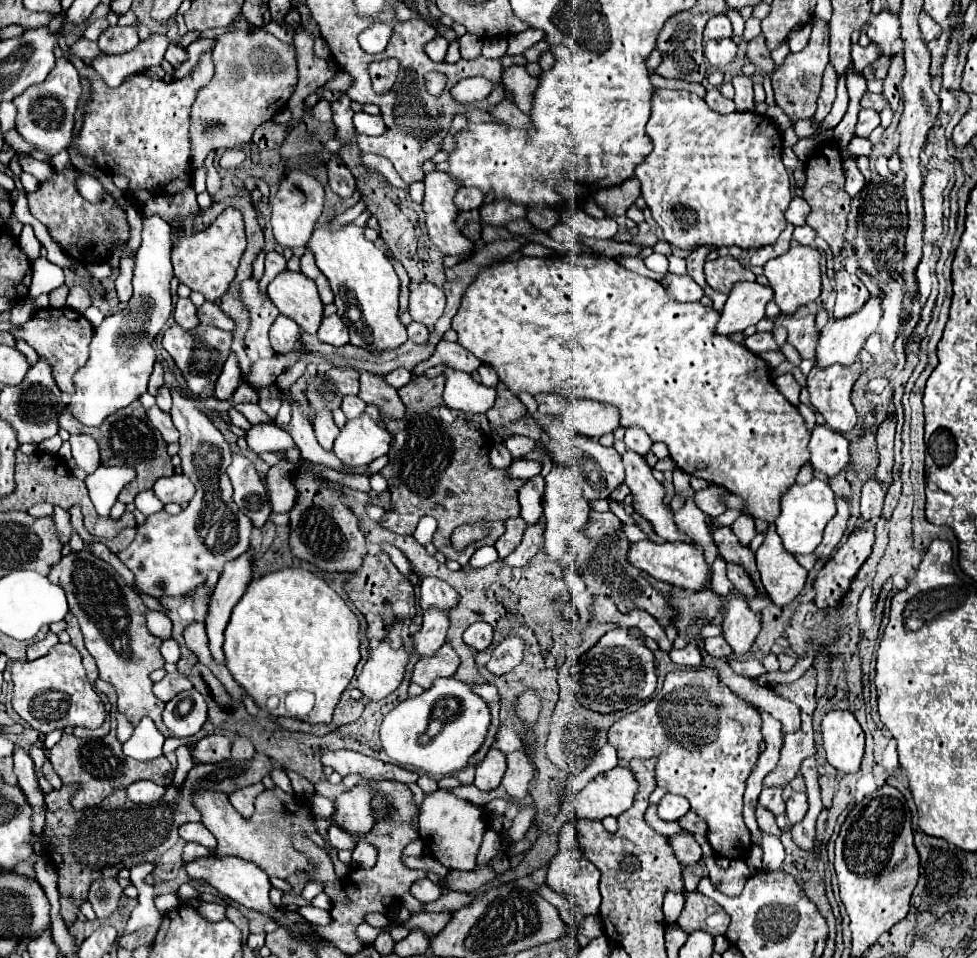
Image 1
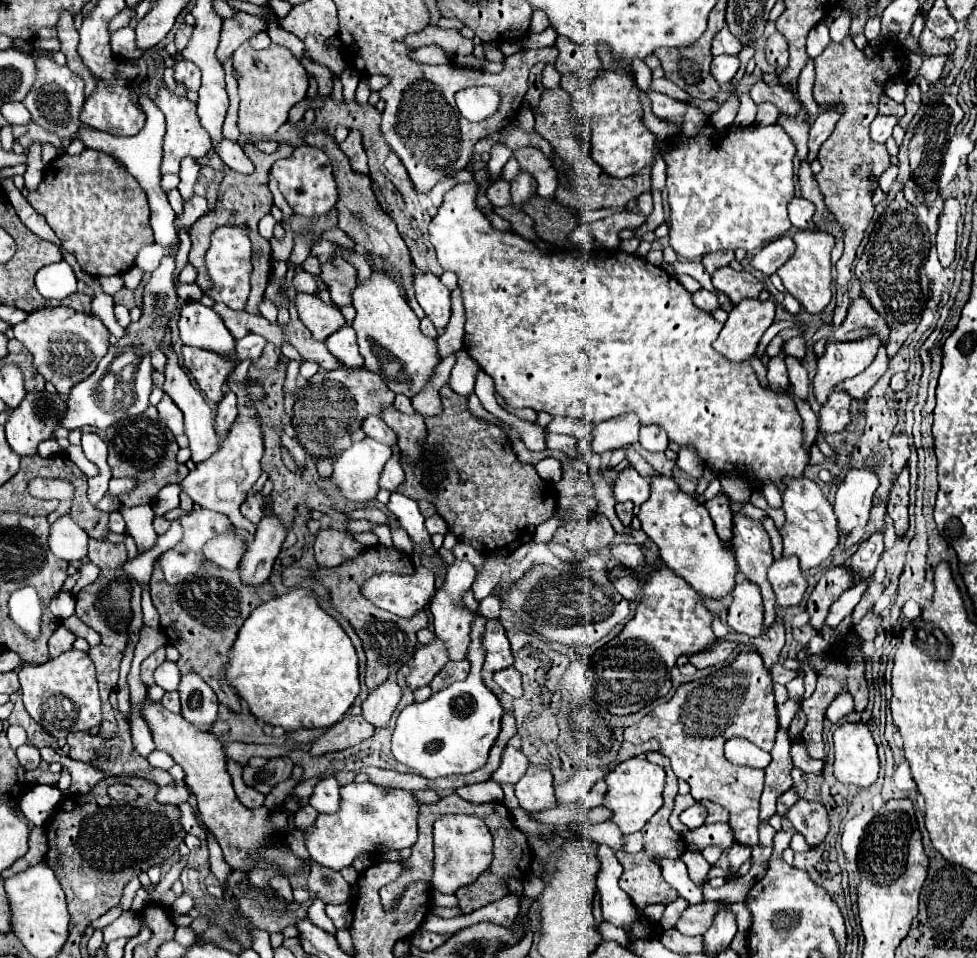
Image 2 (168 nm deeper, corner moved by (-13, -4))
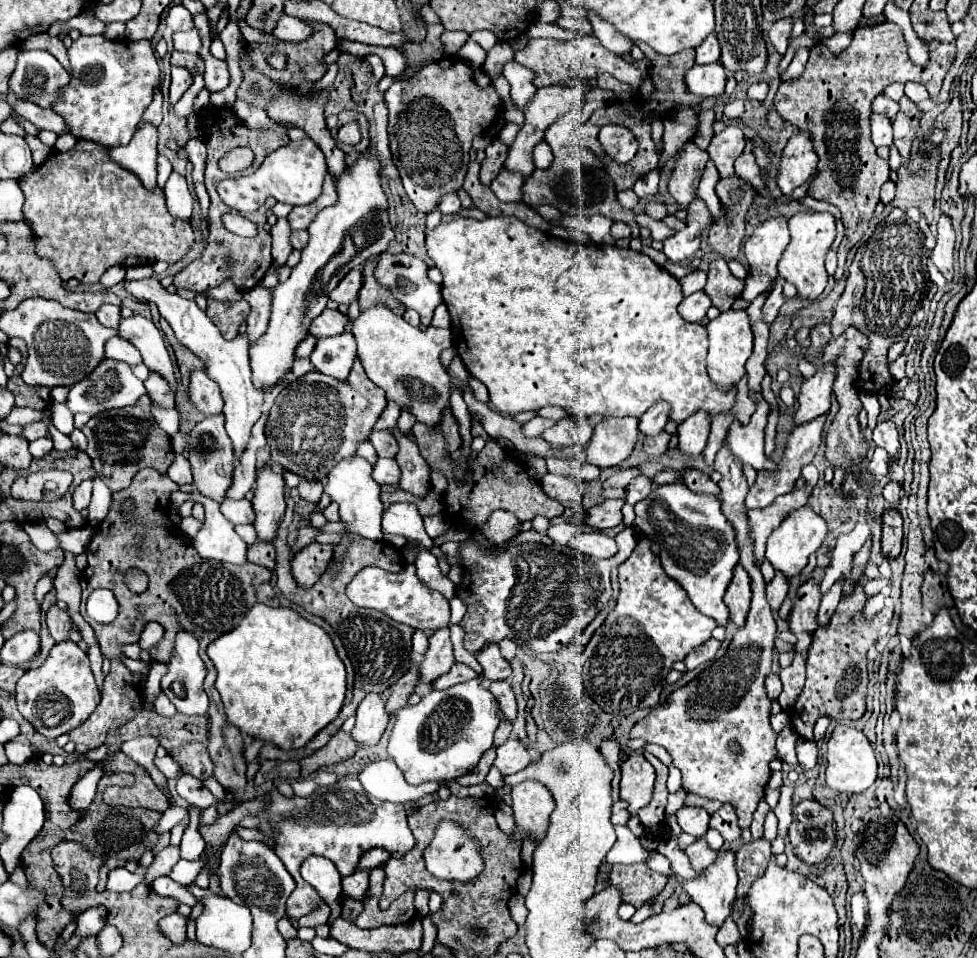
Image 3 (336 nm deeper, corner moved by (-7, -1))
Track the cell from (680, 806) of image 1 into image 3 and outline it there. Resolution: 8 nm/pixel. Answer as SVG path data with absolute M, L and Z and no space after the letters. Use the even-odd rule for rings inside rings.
M683 806L675 812L677 822L681 826L683 832L693 834L697 838L701 838L707 832L707 824L709 824L709 814L703 808L697 806Z

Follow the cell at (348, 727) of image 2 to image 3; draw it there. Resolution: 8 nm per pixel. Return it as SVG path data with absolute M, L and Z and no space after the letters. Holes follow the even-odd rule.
M335 732L333 738L329 740L329 744L325 744L321 750L317 750L315 754L303 758L299 764L301 764L301 776L307 778L311 772L315 772L317 768L321 766L329 766L329 764L335 764L335 762L341 762L349 756L353 756L357 750L357 742L355 738L351 736L351 732Z

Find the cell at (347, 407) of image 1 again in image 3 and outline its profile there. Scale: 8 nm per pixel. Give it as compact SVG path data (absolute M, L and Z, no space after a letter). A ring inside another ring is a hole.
M371 430L369 442L375 446L379 456L393 458L397 454L397 440L393 438L393 434L389 430Z

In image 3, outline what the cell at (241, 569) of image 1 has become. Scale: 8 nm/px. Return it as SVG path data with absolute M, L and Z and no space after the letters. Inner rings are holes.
M269 466L259 468L257 474L257 490L253 498L255 510L255 530L259 542L273 542L277 536L277 528L285 514L285 482L281 474L275 474Z

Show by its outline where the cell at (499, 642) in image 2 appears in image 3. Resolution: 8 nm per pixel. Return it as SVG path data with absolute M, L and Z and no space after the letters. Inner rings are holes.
M487 644L481 654L477 654L477 662L483 668L483 676L493 680L505 680L511 676L511 666L509 662L501 656L499 644Z

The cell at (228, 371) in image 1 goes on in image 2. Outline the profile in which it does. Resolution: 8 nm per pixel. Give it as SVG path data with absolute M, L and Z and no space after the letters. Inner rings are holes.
M227 393L223 397L223 401L219 403L219 407L217 407L215 433L227 435L235 419L237 419L237 397L235 397L235 393Z

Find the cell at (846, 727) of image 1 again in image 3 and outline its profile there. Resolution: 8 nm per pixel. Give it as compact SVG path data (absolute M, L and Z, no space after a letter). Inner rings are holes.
M839 724L831 740L827 742L827 786L833 788L835 792L847 792L847 794L857 794L867 790L875 778L877 778L877 760L875 760L875 750L867 736L851 726Z

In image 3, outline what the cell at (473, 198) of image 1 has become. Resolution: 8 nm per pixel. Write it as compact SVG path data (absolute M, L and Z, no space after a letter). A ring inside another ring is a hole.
M501 170L501 174L491 182L491 190L501 202L519 202L521 184L523 184L521 174Z

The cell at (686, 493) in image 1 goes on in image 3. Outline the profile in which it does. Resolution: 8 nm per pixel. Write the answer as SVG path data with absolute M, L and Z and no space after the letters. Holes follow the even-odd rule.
M697 412L691 418L687 418L683 424L677 426L677 438L679 438L679 450L685 456L697 458L701 456L705 444L707 444L707 436L709 436L709 426L711 420L705 412Z

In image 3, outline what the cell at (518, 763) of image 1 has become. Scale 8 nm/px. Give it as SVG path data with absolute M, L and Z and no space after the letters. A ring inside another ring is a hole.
M525 780L513 786L511 798L513 816L517 822L517 832L513 838L521 840L525 834L531 834L541 842L549 828L549 816L555 808L555 800L549 788L537 780Z

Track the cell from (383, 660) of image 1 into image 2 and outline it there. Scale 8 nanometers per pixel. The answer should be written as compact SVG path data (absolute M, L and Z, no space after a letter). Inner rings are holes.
M391 675L383 685L379 685L375 691L369 693L369 697L361 703L363 717L375 727L387 727L397 703L401 699L401 687L395 681L395 675Z

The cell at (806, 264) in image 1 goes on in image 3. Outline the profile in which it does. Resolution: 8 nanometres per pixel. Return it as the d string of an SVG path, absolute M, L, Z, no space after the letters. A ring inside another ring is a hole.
M797 212L789 218L791 242L779 262L779 276L797 288L803 300L815 300L827 286L827 270L823 266L825 252L835 240L835 218L829 212Z

